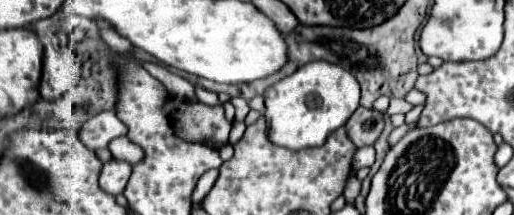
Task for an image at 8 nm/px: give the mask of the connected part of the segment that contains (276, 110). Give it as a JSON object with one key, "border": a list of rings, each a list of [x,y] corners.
{"border":[[[309,61],[295,73],[283,77],[265,91],[265,117],[269,139],[275,145],[299,151],[323,145],[331,131],[343,127],[359,107],[359,83],[355,77],[333,63]]]}

